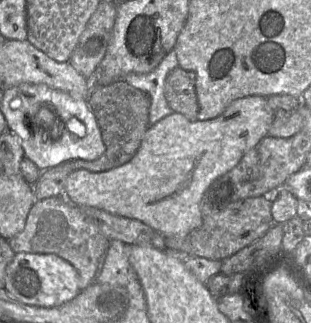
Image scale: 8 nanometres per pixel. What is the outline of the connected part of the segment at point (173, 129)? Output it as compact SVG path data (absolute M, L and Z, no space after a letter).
M257 95L239 98L233 101L222 114L210 120L189 120L183 114L174 112L149 127L137 154L131 161L120 167L102 172L91 172L85 169L75 170L67 178L64 194L72 203L76 204L77 206L95 207L118 216L142 221L153 228L156 232L162 234L165 238L165 243L166 240L185 240L193 230L202 225L201 202L211 184L218 178L231 171L248 151L254 148L264 137L269 134L269 130L275 119L275 111L269 106L267 98L268 97Z

